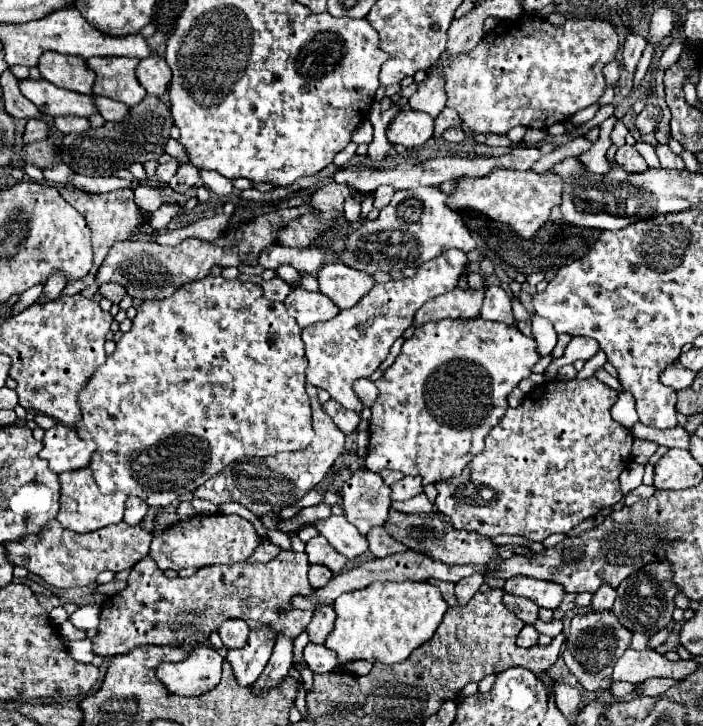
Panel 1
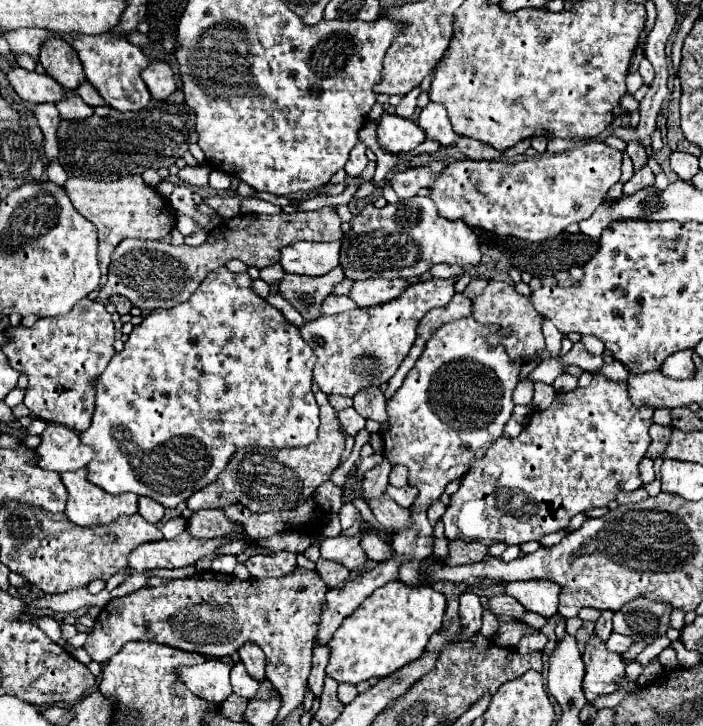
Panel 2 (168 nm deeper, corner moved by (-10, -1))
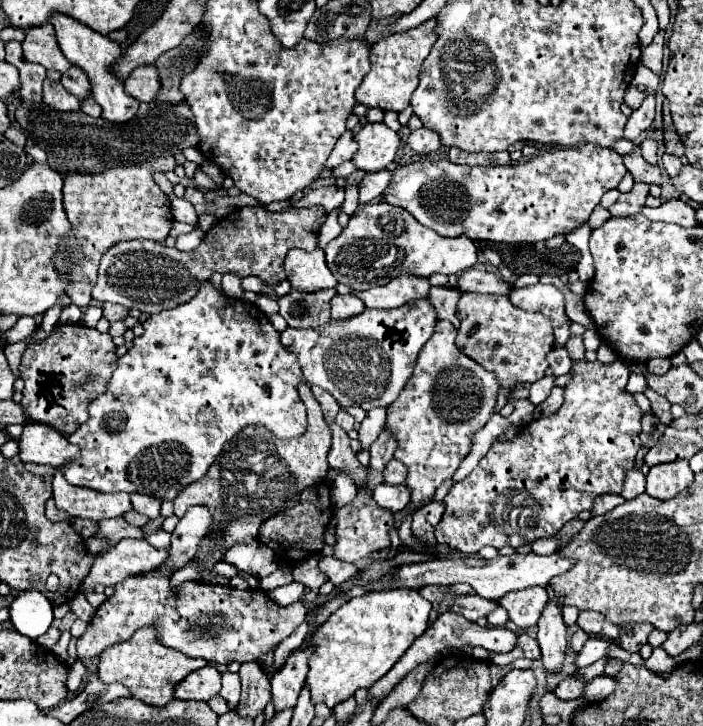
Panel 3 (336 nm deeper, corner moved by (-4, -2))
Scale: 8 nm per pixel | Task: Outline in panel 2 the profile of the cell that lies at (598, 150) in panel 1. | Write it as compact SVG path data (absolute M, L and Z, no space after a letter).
M603 142L584 143L560 155L524 161L456 161L432 183L438 213L462 219L470 227L512 235L524 241L542 241L560 235L570 223L590 217L610 187L620 181L622 153Z

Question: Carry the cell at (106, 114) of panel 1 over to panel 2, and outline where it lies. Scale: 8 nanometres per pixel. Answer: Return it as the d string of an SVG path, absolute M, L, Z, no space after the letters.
M84 81L78 89L76 89L76 93L90 105L90 107L98 107L98 105L106 105L106 101L100 97L100 93L88 83L88 81Z

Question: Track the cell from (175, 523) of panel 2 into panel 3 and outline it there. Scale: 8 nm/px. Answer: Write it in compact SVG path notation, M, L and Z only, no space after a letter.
M158 530L158 532L150 534L150 536L146 536L146 542L154 544L156 548L170 548L170 534L164 532L164 530Z

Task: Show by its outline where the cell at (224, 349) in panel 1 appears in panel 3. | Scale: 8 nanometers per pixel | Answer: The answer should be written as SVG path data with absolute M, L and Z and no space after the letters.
M206 282L206 284L202 284L198 294L190 302L186 302L178 308L166 310L166 312L152 314L146 322L142 322L142 326L144 326L144 334L140 338L134 338L134 346L128 350L126 356L118 358L118 368L114 370L114 374L108 382L108 390L90 404L90 418L82 426L78 426L78 430L74 434L68 436L70 442L74 442L80 448L78 458L74 458L74 462L60 466L60 472L64 474L64 478L70 484L82 486L82 488L92 488L98 492L120 492L120 490L124 490L124 492L140 492L140 494L156 496L160 500L174 500L182 488L200 480L206 474L206 470L210 468L214 458L220 454L222 446L234 434L238 434L244 426L264 424L278 438L296 438L296 436L304 434L304 430L306 430L306 408L304 408L304 404L298 396L298 390L296 390L296 386L302 380L300 364L298 364L296 356L290 354L280 344L280 334L274 330L268 316L262 314L254 304L242 302L242 300L232 300L226 294L218 292L210 282Z

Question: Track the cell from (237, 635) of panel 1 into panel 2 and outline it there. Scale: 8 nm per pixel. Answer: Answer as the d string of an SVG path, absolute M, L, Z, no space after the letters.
M248 641L248 645L242 645L238 649L238 655L244 661L246 671L250 673L250 677L260 679L260 681L266 679L266 675L264 675L264 653L262 653L262 649L258 645L252 645Z

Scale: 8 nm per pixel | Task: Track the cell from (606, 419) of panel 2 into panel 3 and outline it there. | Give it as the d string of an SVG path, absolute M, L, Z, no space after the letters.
M574 360L570 368L572 380L564 388L562 408L546 418L538 418L524 426L512 442L496 442L478 466L460 482L456 482L444 498L446 512L436 526L438 544L448 544L464 554L476 554L484 546L518 548L532 544L536 538L554 536L564 522L576 518L582 510L590 510L594 498L600 494L618 494L626 470L634 466L640 442L640 408L626 392L630 376L622 360L602 364L588 360Z

